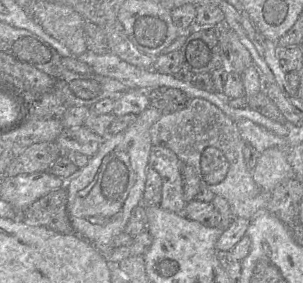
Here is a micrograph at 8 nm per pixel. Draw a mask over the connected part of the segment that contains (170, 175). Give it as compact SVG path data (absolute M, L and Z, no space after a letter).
M153 145L149 155L149 166L159 173L162 179L162 196L159 206L167 211L183 214L187 205L184 199L182 165L178 156L169 148Z

